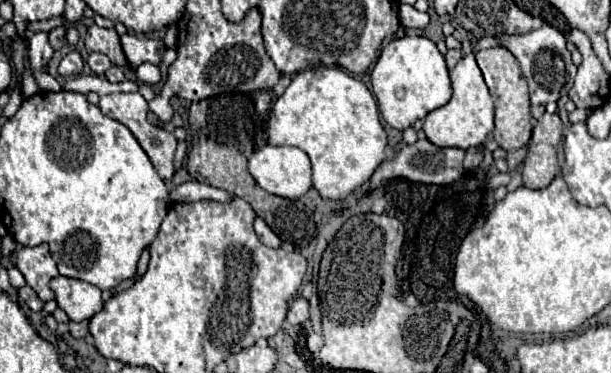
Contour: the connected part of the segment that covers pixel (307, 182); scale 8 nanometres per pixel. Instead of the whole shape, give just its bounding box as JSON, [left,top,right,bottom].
[248,145,312,199]

